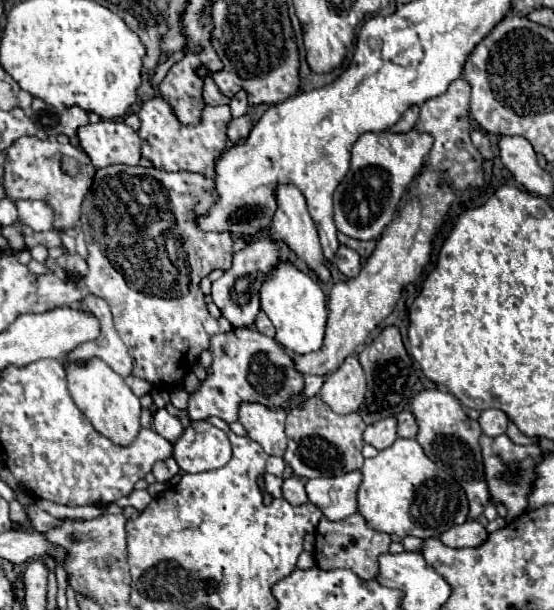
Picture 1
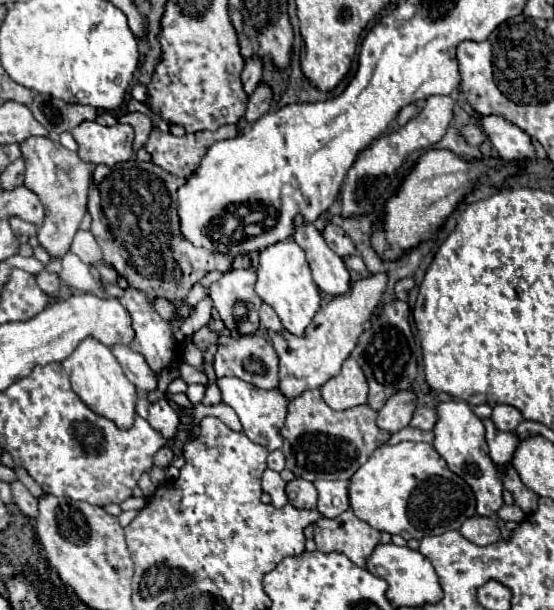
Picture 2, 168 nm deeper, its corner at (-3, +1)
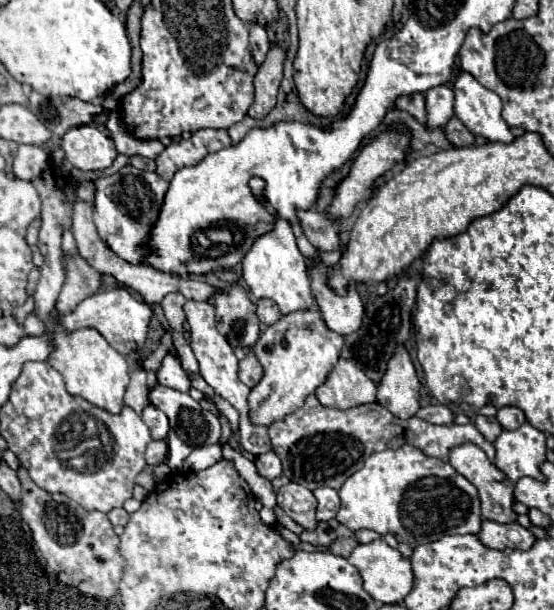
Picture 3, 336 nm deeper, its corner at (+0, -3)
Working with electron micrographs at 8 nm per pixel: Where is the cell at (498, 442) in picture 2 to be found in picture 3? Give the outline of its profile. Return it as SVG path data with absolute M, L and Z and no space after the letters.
M477 416L475 418L475 426L477 430L485 436L485 440L489 440L491 444L497 440L497 436L501 434L501 426L495 422L495 418L485 418L485 416Z

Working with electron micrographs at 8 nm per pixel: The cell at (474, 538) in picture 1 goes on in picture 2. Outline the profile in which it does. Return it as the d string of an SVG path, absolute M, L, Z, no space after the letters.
M484 516L468 518L462 524L460 534L478 546L488 546L488 544L494 544L500 540L498 522L496 522L496 518L490 518L490 516L488 518L484 518Z

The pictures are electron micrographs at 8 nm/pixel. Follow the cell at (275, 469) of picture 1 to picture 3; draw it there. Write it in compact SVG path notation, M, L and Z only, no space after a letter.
M267 452L267 454L257 456L255 464L257 464L259 474L265 476L265 478L269 478L269 480L281 476L281 460L279 460L279 456L275 452Z

